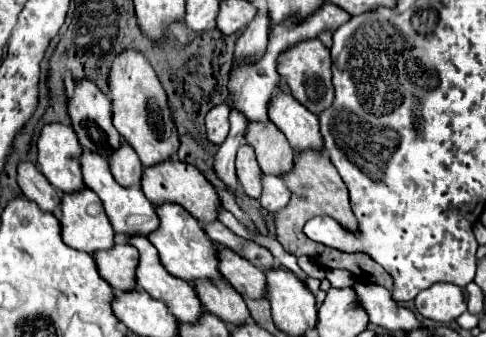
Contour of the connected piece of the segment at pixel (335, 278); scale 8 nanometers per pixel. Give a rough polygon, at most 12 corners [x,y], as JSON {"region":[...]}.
{"region":[[328,269],[332,287],[352,287],[354,277],[346,269]]}

